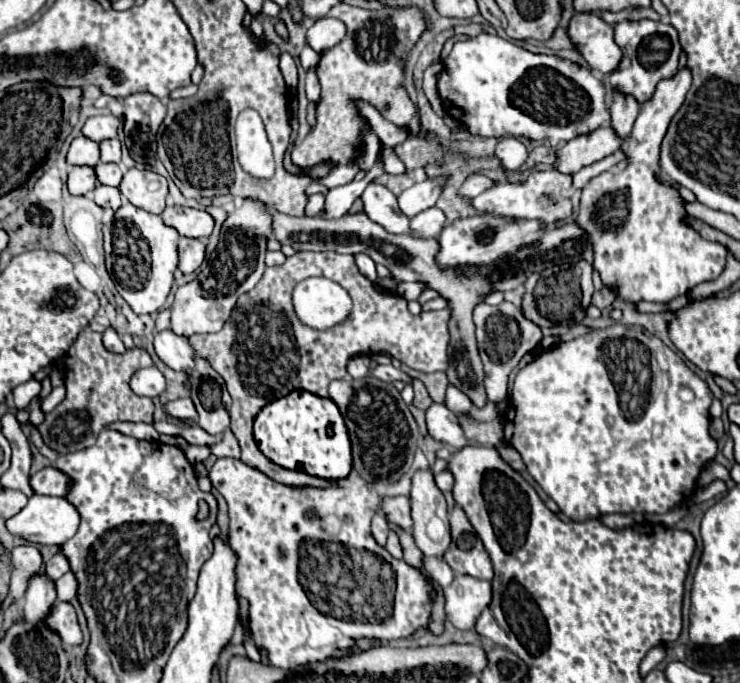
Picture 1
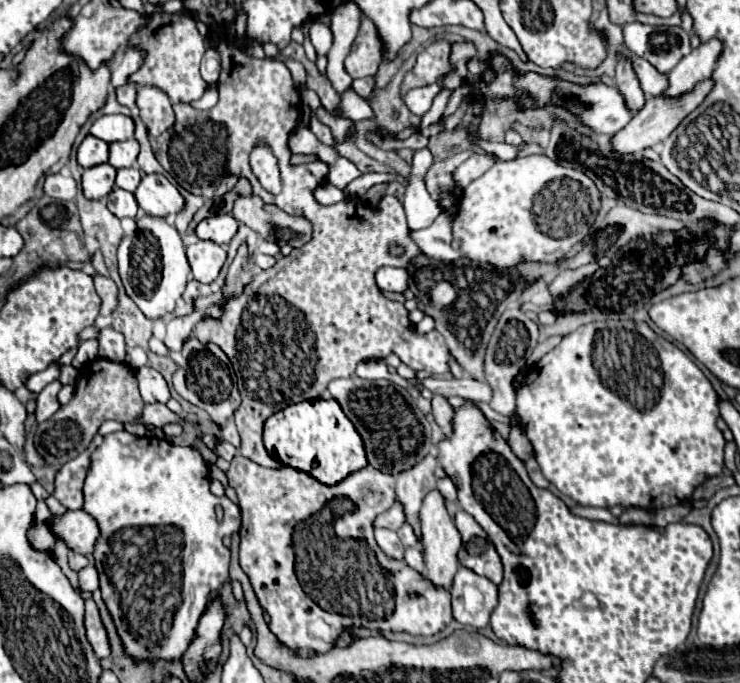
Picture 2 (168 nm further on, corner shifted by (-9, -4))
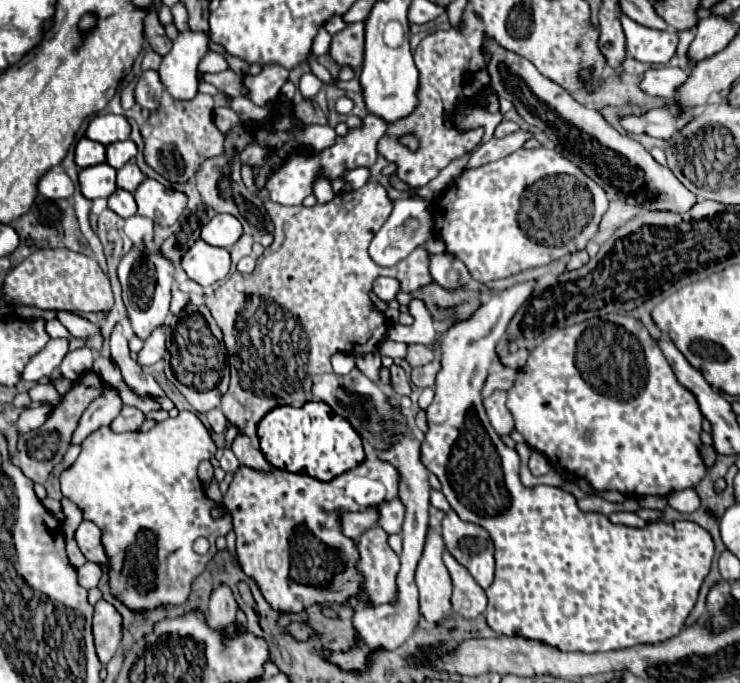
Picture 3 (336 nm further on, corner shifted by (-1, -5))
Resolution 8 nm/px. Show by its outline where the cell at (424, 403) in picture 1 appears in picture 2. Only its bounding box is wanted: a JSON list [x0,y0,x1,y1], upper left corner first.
[431,395,453,433]

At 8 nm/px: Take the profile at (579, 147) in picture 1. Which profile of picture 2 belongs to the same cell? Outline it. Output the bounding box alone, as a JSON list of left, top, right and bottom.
[609,79,713,155]

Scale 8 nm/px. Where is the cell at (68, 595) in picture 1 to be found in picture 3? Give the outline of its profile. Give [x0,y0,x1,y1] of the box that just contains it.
[77,562,103,590]

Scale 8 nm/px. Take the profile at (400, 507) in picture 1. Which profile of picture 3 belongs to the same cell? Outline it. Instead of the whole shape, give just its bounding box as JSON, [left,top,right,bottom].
[341,508,379,540]

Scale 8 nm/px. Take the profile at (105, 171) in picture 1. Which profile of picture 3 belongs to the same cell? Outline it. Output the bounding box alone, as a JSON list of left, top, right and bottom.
[117,160,145,192]

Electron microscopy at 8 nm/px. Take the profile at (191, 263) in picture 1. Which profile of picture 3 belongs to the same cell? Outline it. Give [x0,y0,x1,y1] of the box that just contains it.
[181,240,231,286]

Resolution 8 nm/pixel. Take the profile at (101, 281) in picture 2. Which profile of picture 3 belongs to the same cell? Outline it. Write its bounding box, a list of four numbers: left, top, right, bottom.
[1,248,113,312]

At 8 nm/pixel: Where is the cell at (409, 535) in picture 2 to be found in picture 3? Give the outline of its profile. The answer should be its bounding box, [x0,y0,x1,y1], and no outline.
[377,498,405,534]

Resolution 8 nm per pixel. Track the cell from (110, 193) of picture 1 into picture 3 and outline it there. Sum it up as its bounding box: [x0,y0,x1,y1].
[109,190,137,218]

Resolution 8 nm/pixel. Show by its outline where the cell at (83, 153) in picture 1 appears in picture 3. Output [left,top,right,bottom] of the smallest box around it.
[75,138,105,168]

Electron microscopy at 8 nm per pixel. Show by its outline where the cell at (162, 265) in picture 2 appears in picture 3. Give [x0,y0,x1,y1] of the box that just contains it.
[119,252,173,340]

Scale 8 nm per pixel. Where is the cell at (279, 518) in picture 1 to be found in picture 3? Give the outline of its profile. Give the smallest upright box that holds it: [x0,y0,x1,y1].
[225,460,399,612]

